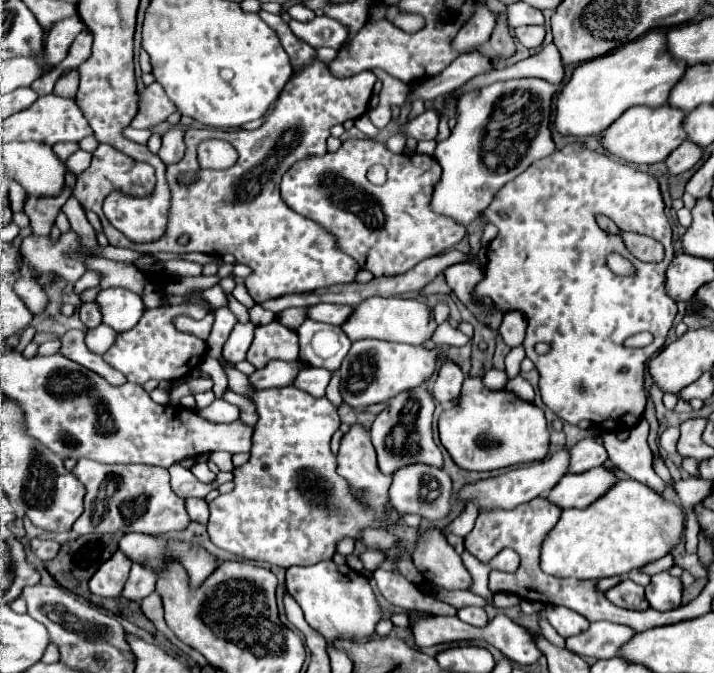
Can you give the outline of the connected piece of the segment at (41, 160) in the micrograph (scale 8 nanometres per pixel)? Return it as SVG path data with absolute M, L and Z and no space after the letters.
M13 141L13 143L3 145L1 157L3 157L3 163L5 163L5 171L9 171L9 177L13 181L17 181L29 197L61 195L61 191L65 187L65 177L63 177L65 165L55 157L55 153L49 145L33 143L33 141L27 141L27 143Z

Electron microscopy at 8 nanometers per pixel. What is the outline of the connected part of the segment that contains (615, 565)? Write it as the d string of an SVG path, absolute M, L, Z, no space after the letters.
M635 479L617 481L605 495L593 501L585 509L563 509L557 525L545 537L541 545L541 569L555 577L575 577L575 579L603 579L603 577L623 577L631 569L639 569L663 555L667 555L677 543L683 531L683 511L665 501L653 489L637 483Z

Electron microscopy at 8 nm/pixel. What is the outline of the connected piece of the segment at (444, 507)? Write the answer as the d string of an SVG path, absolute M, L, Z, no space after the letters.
M411 465L397 469L391 477L393 483L389 489L389 497L399 513L417 513L429 521L447 517L451 509L451 479L443 469L435 469L429 465Z

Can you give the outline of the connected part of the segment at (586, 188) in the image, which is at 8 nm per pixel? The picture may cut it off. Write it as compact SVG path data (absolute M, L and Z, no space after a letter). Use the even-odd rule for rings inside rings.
M571 143L571 145L565 145L563 149L555 151L553 155L549 155L547 159L541 159L537 163L533 163L527 171L523 171L519 177L515 177L511 183L507 183L493 199L493 203L483 211L485 215L485 223L493 223L497 225L499 233L497 237L487 245L487 265L485 265L485 279L475 287L475 295L481 297L481 295L487 295L493 299L493 303L501 309L501 311L521 311L525 313L525 319L527 319L527 335L525 335L525 341L523 341L523 347L527 351L527 357L535 363L535 369L539 371L539 391L541 391L541 397L543 397L543 403L563 421L571 423L571 425L577 425L579 421L587 419L591 421L593 425L597 425L597 429L601 431L607 431L607 433L619 433L623 431L623 423L625 423L625 431L633 429L641 417L643 417L643 409L645 409L645 389L643 389L643 373L645 373L645 363L663 347L665 343L665 337L667 337L667 331L671 329L673 325L673 319L677 315L677 305L675 301L667 295L663 283L665 283L665 269L667 265L671 263L673 259L673 243L671 243L671 227L667 223L667 217L665 217L665 205L663 205L663 199L661 199L661 191L659 191L659 183L657 179L649 177L647 173L641 173L641 171L635 171L633 167L627 167L627 163L619 163L619 161L613 161L609 159L607 155L599 155L599 153L593 153L589 151L587 147L581 147L577 143ZM499 213L507 213L507 219L503 219ZM595 213L605 213L607 217L613 219L613 223L621 229L621 231L635 231L635 233L643 233L643 235L649 235L653 239L657 239L663 247L665 247L665 259L661 263L641 263L639 259L635 259L623 245L621 241L621 235L611 235L607 231L603 231L597 223L595 223ZM611 253L619 253L623 257L627 257L637 269L639 269L639 275L637 277L617 277L615 273L611 273L611 269L607 267L607 255ZM641 331L649 331L655 339L651 345L647 347L641 347L641 349L627 349L623 345L623 341L635 333L641 333ZM539 341L545 341L551 345L551 351L547 355L537 355L535 353L535 345Z

